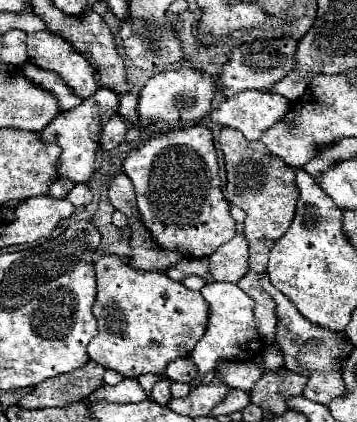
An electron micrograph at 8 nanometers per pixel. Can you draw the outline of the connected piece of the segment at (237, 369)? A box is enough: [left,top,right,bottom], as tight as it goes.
[221,361,263,391]

